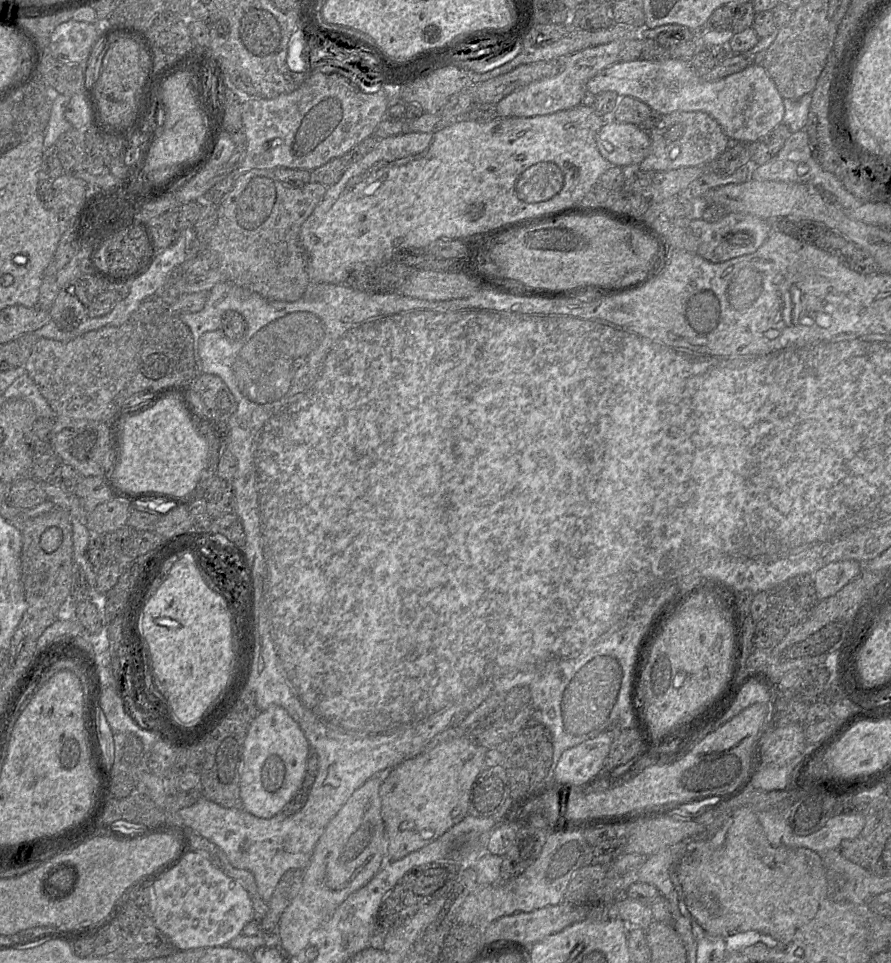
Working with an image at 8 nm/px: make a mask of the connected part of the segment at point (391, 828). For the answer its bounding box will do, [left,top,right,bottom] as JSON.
[379,736,487,860]

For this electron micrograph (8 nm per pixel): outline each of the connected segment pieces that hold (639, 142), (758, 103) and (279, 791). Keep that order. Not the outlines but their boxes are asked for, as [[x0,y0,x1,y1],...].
[[596,120,649,169],[587,59,784,142],[240,706,309,818]]

